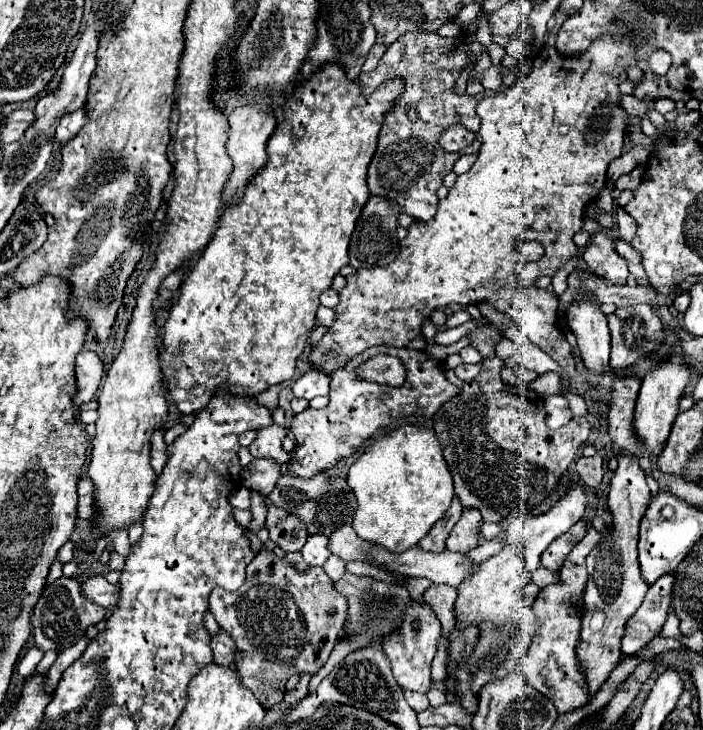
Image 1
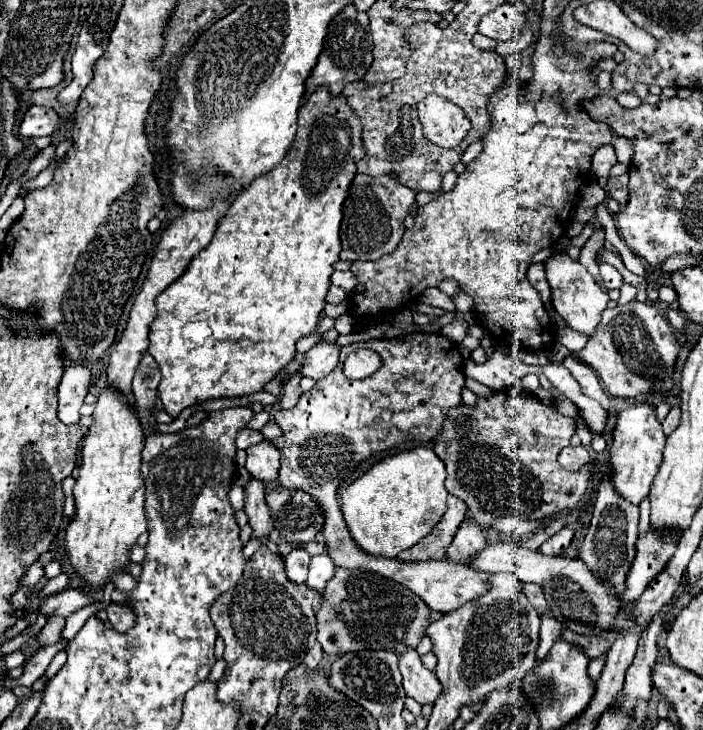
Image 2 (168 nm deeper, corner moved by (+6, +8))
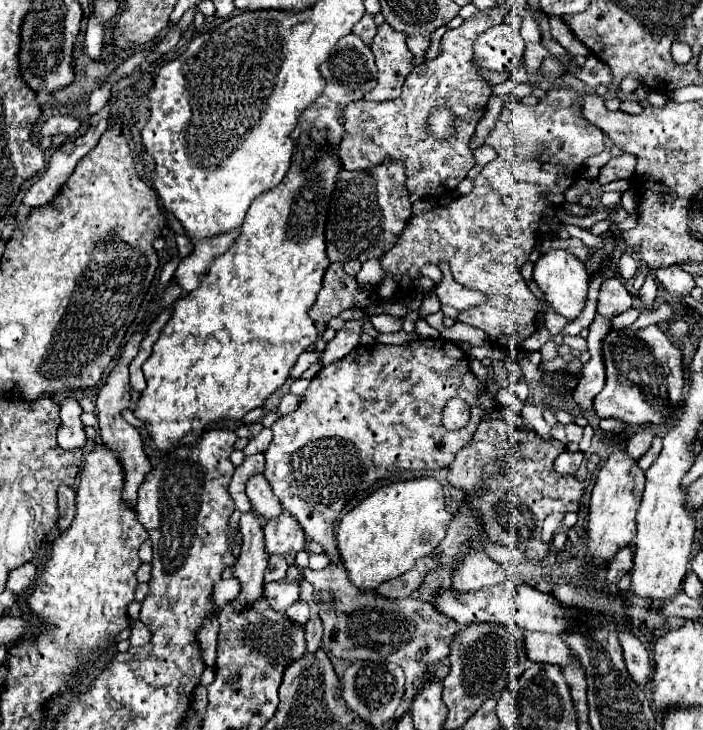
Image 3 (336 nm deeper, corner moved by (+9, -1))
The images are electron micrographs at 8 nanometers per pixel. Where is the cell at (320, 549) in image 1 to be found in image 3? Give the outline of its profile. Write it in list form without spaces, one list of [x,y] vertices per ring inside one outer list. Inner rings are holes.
[[[292,564],[282,580],[264,584],[264,596],[268,598],[272,608],[276,608],[278,612],[286,612],[300,596],[302,578],[302,570]]]

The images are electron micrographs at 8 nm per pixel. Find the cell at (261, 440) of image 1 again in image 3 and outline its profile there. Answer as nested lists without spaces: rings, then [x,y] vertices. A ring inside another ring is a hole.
[[[252,474],[250,480],[246,482],[246,494],[252,502],[254,512],[258,512],[264,518],[272,518],[278,516],[282,512],[280,502],[276,500],[268,480],[264,478],[264,474]]]

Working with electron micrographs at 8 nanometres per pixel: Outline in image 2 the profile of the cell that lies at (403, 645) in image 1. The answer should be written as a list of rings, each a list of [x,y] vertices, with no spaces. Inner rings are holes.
[[[407,651],[399,655],[399,669],[403,675],[403,687],[411,699],[415,699],[419,705],[435,703],[443,687],[439,679],[435,679],[435,673],[423,667],[417,651]]]

